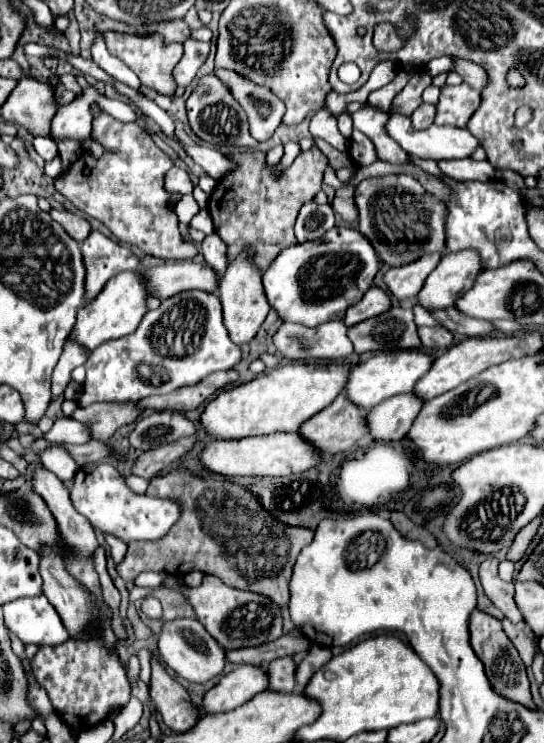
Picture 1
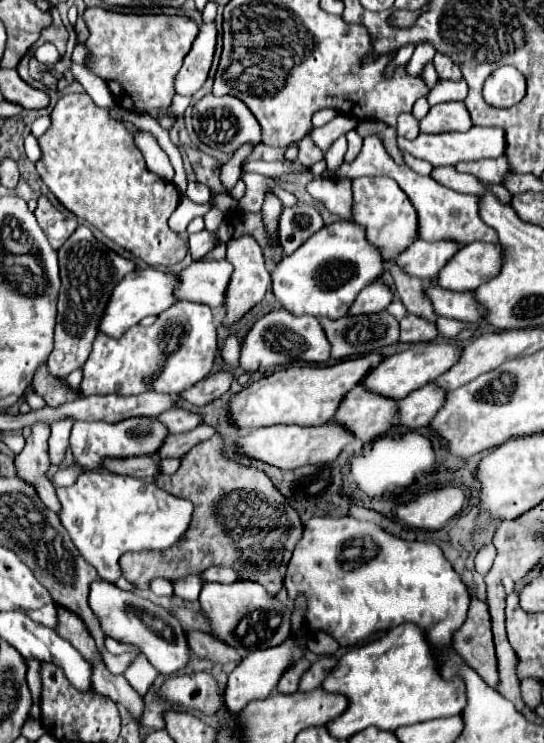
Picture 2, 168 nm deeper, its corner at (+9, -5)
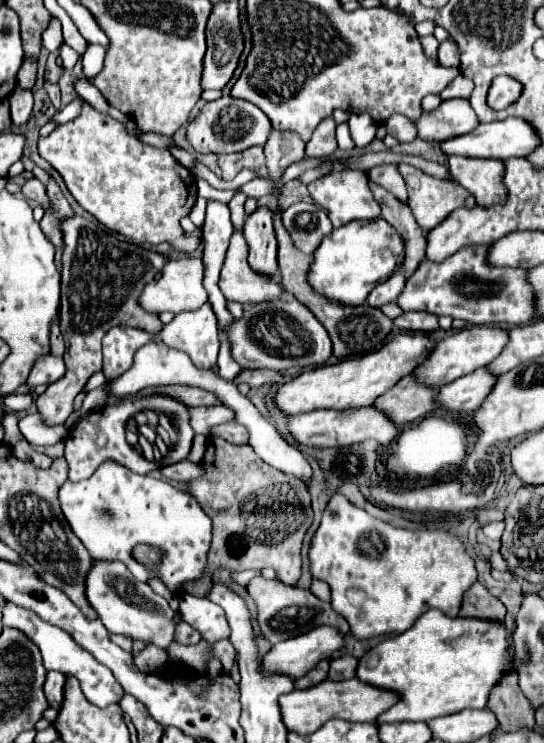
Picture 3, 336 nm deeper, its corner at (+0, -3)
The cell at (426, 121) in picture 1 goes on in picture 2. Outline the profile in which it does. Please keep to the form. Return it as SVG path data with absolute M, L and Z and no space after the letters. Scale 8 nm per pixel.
M404 113L398 117L398 127L396 127L396 133L398 137L404 137L404 139L416 139L418 137L418 121L414 119L412 113Z

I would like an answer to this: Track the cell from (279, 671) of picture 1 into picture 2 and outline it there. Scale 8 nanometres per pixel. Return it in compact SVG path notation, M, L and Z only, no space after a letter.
M302 659L298 661L294 667L290 667L290 671L286 671L278 683L278 691L280 693L296 693L298 691L298 683L300 683L300 677L308 671L310 667L310 661L308 659Z

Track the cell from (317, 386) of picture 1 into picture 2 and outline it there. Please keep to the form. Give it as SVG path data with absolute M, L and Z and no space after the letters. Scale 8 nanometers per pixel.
M370 353L358 359L346 359L334 365L324 367L300 367L290 365L284 369L274 371L268 377L262 377L260 381L252 383L244 391L232 397L230 409L232 409L232 421L238 423L238 427L270 427L270 425L320 425L334 417L338 411L342 399L346 397L346 391L356 387L366 379L366 375L382 363L382 355Z

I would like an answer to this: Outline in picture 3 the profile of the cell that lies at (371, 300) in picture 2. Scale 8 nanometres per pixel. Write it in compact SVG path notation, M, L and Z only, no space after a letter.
M401 271L393 273L387 281L379 283L367 297L367 305L371 307L383 307L387 303L395 303L401 291L405 289L405 277Z

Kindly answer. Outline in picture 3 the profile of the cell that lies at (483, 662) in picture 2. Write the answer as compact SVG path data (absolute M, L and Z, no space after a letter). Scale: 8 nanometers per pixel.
M481 583L471 585L467 597L461 605L461 617L473 619L487 619L487 621L503 621L505 619L505 605L493 597Z

